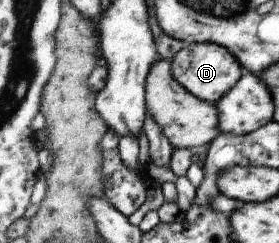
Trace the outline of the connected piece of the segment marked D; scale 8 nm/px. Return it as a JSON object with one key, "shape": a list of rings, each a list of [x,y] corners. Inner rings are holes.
{"shape":[[[209,42],[189,44],[179,51],[172,59],[172,72],[174,78],[193,92],[193,95],[211,104],[216,104],[240,82],[245,75],[245,68],[228,48]]]}

